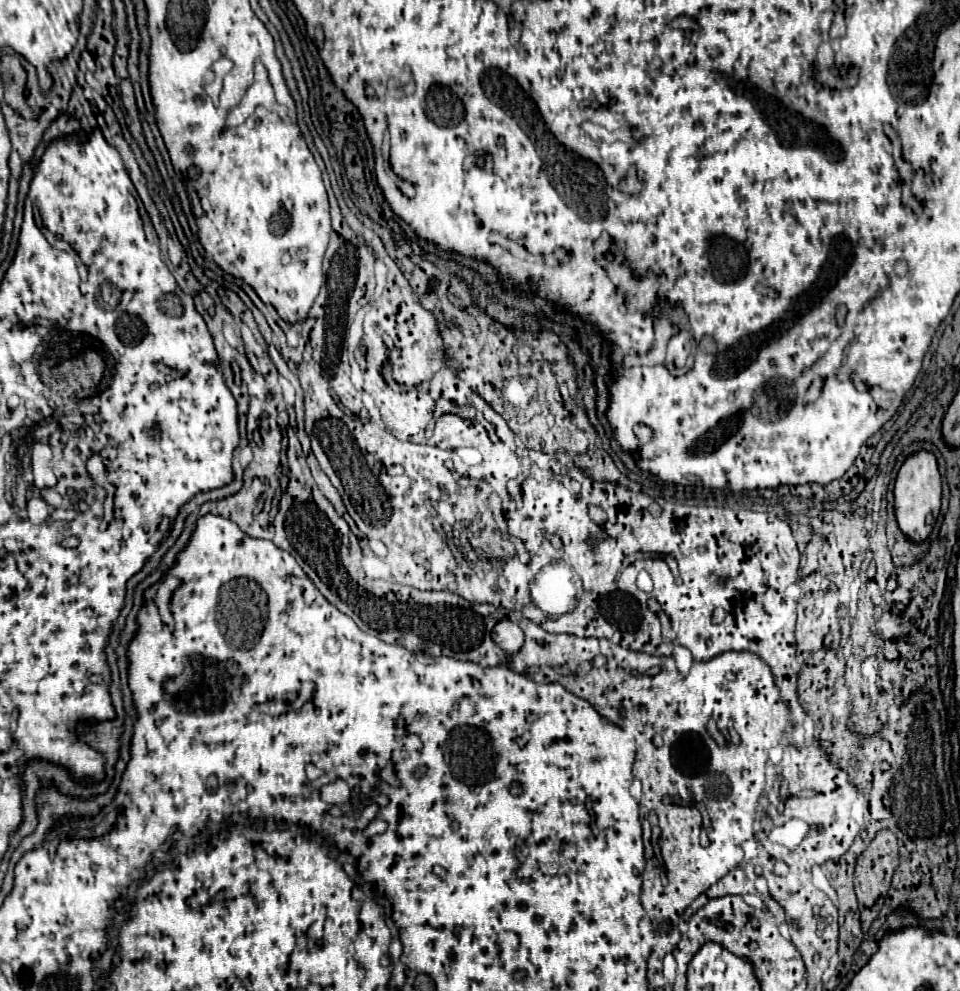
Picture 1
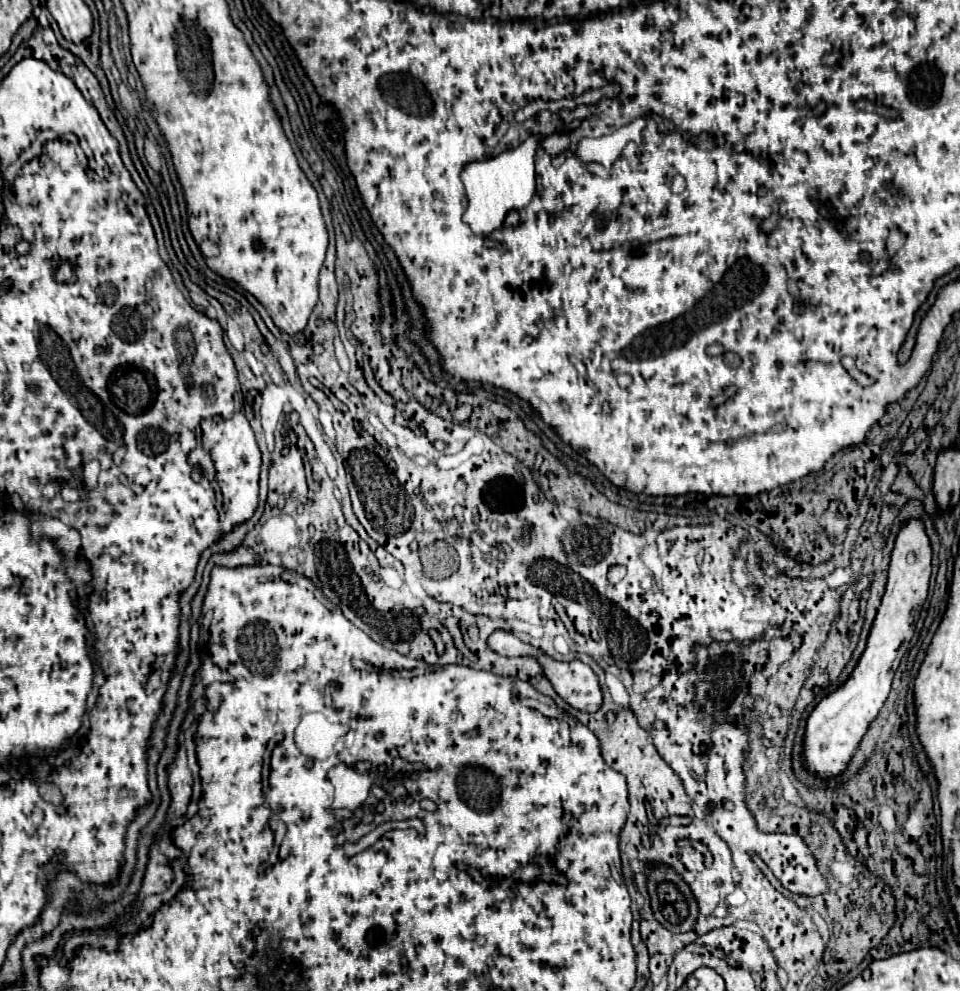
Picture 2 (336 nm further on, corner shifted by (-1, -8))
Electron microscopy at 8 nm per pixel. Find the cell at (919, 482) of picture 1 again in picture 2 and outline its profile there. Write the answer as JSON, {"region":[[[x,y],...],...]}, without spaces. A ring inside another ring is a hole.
{"region":[[[911,519],[907,525],[901,527],[897,535],[889,563],[887,589],[877,609],[873,627],[867,637],[867,647],[861,659],[857,661],[847,681],[827,697],[823,697],[807,717],[803,737],[803,761],[805,769],[815,777],[831,779],[847,769],[849,761],[859,749],[863,735],[867,733],[869,725],[875,721],[879,709],[883,707],[889,695],[893,675],[913,637],[921,605],[927,597],[929,575],[931,575],[931,543],[929,537],[925,535],[923,523]]]}

